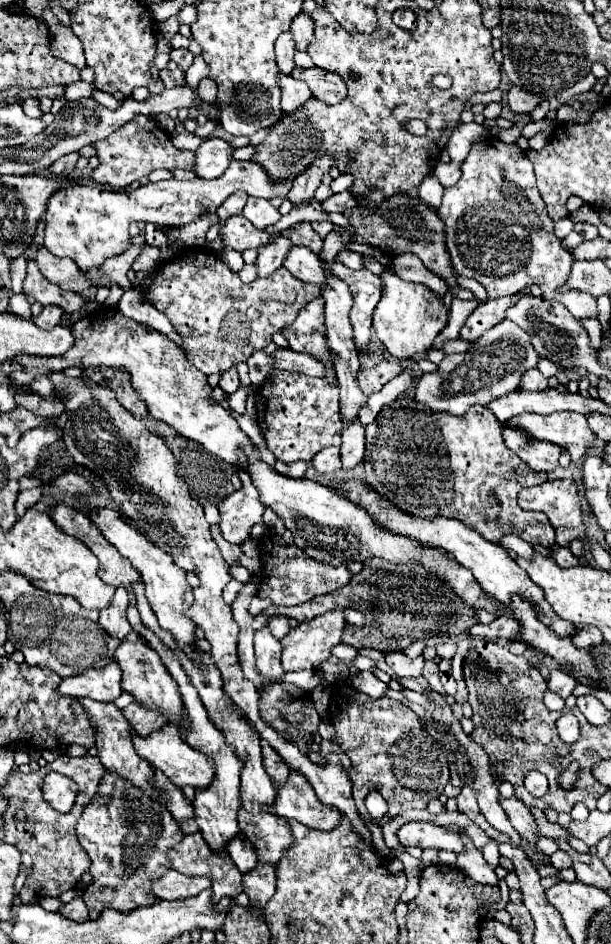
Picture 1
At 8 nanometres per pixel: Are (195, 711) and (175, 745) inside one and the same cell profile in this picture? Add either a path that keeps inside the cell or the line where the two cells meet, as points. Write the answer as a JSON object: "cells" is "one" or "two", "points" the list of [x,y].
{"cells":"two","points":[[180,728],[184,741],[211,760],[215,767],[212,783],[207,787],[196,789]]}

